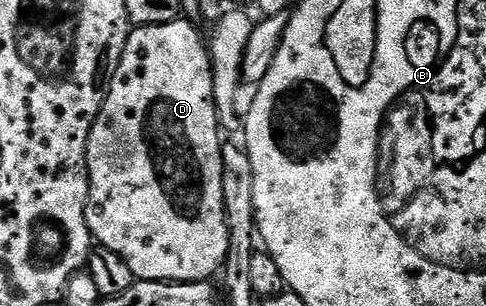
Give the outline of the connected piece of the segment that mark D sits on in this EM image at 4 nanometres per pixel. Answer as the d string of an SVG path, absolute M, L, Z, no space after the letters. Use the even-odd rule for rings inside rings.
M179 18L167 24L143 24L131 31L126 39L122 57L114 77L108 81L104 92L102 109L90 131L86 147L86 161L90 171L90 201L86 203L86 221L90 235L101 247L120 254L128 262L132 274L139 281L171 281L175 284L209 281L214 271L226 263L228 254L228 222L224 210L224 170L222 169L223 133L217 118L217 106L213 98L213 66L207 41L186 18Z

